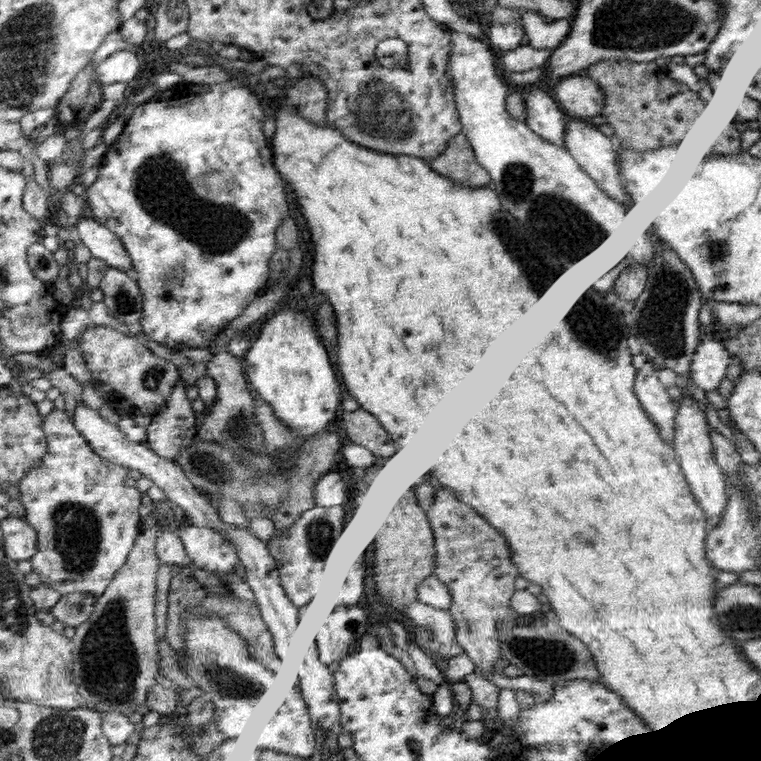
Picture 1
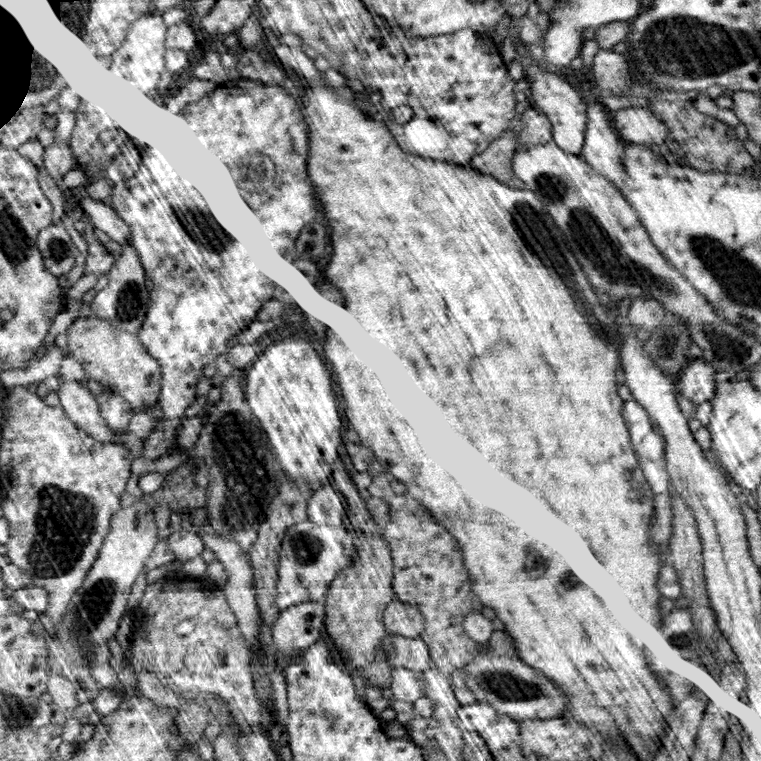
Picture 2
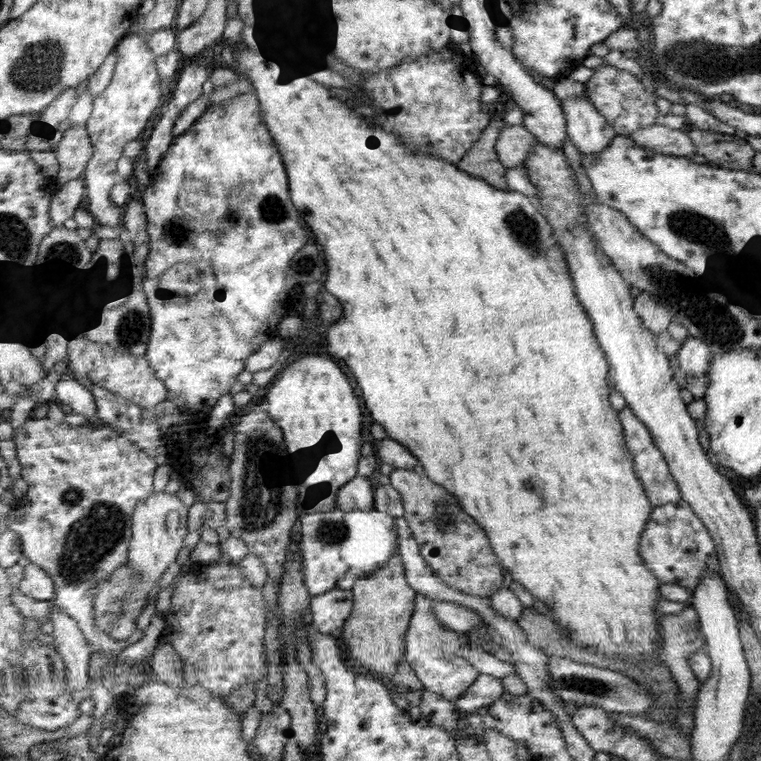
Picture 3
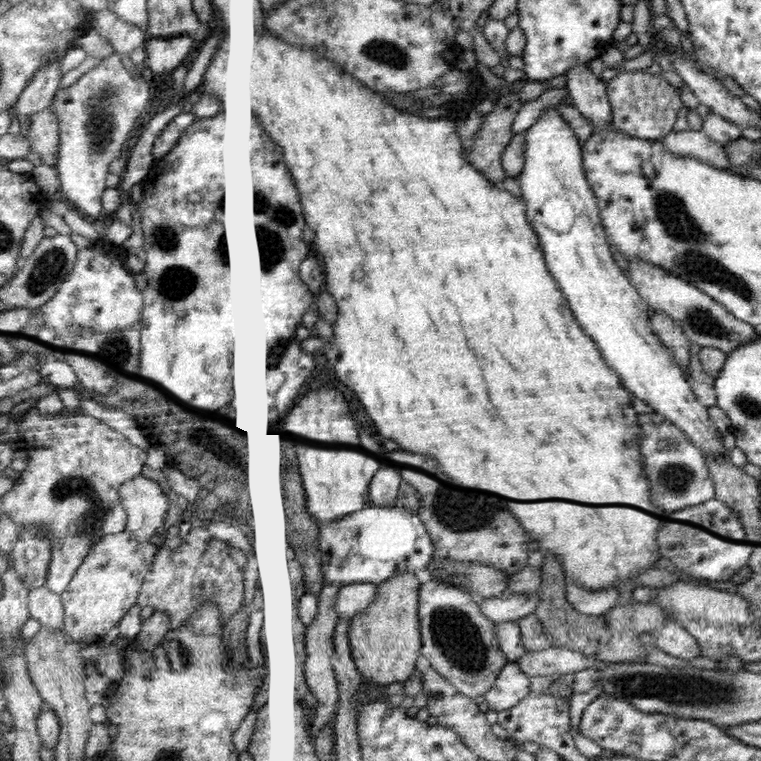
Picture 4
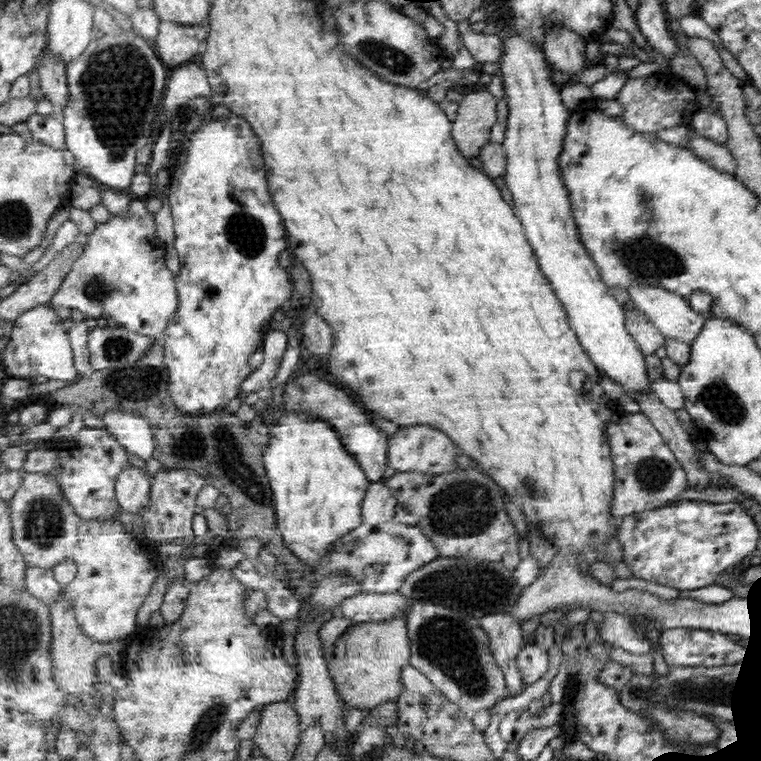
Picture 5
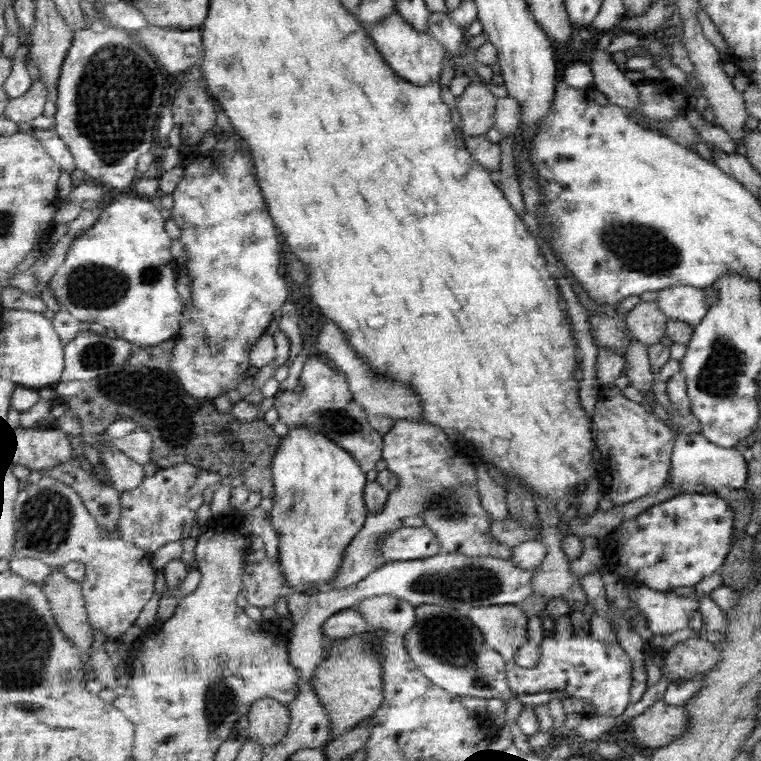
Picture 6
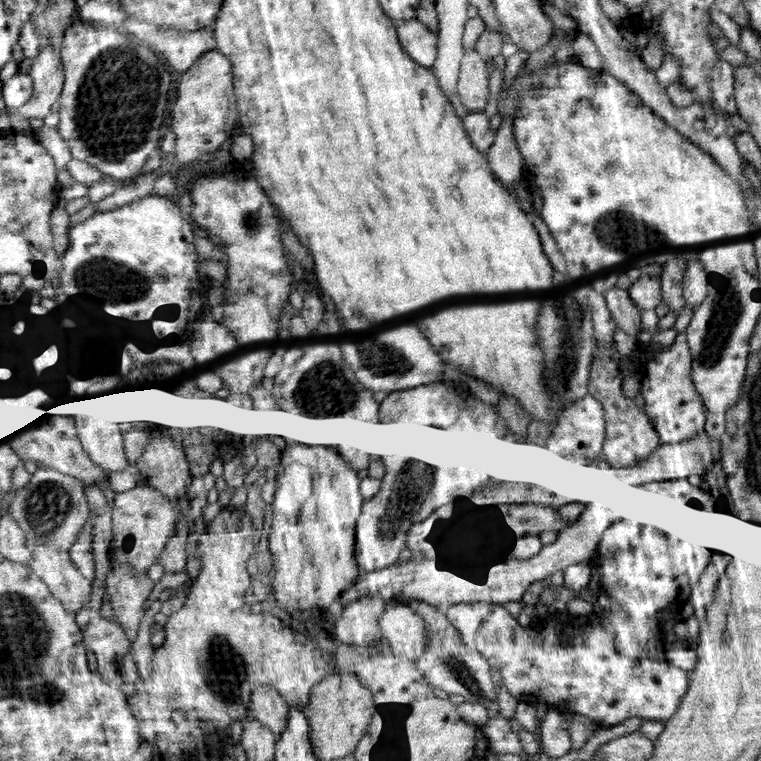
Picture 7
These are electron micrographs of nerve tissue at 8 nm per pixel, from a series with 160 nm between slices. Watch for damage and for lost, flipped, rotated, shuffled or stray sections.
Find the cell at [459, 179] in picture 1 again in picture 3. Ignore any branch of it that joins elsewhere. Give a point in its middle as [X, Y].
[482, 162]

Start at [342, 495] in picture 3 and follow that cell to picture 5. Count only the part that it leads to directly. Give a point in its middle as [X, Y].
[380, 507]

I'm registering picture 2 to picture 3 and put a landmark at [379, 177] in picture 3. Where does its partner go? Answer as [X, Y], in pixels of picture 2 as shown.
[393, 163]

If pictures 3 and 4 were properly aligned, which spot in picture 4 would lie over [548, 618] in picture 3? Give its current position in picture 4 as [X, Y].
[565, 609]

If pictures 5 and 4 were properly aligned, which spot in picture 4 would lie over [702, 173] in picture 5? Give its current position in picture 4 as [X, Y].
[711, 174]

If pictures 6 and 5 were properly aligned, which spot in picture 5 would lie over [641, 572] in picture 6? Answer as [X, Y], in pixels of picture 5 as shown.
[641, 573]

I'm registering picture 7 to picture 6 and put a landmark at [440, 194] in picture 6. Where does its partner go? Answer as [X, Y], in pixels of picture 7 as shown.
[452, 187]

